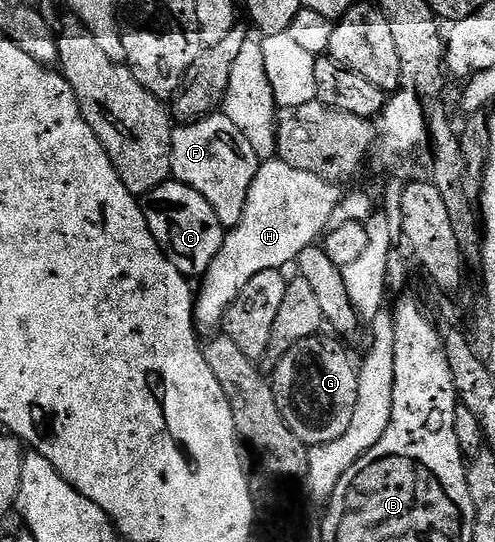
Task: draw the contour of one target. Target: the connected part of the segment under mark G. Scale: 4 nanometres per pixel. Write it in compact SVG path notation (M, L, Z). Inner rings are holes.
M319 333L294 343L273 368L276 405L280 405L280 413L288 429L292 429L292 433L296 433L307 448L344 437L344 433L348 433L348 425L352 425L352 413L356 413L358 367L350 360L342 344L345 342L341 338L333 338Z

